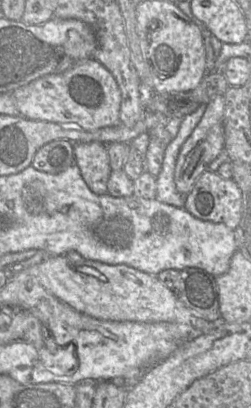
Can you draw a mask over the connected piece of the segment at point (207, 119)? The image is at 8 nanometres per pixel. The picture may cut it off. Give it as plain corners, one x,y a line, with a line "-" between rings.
217,95
207,105
204,114
182,145
175,166
175,184
178,192
187,195
193,188
196,180
204,173
209,164
215,160
224,149
224,97

